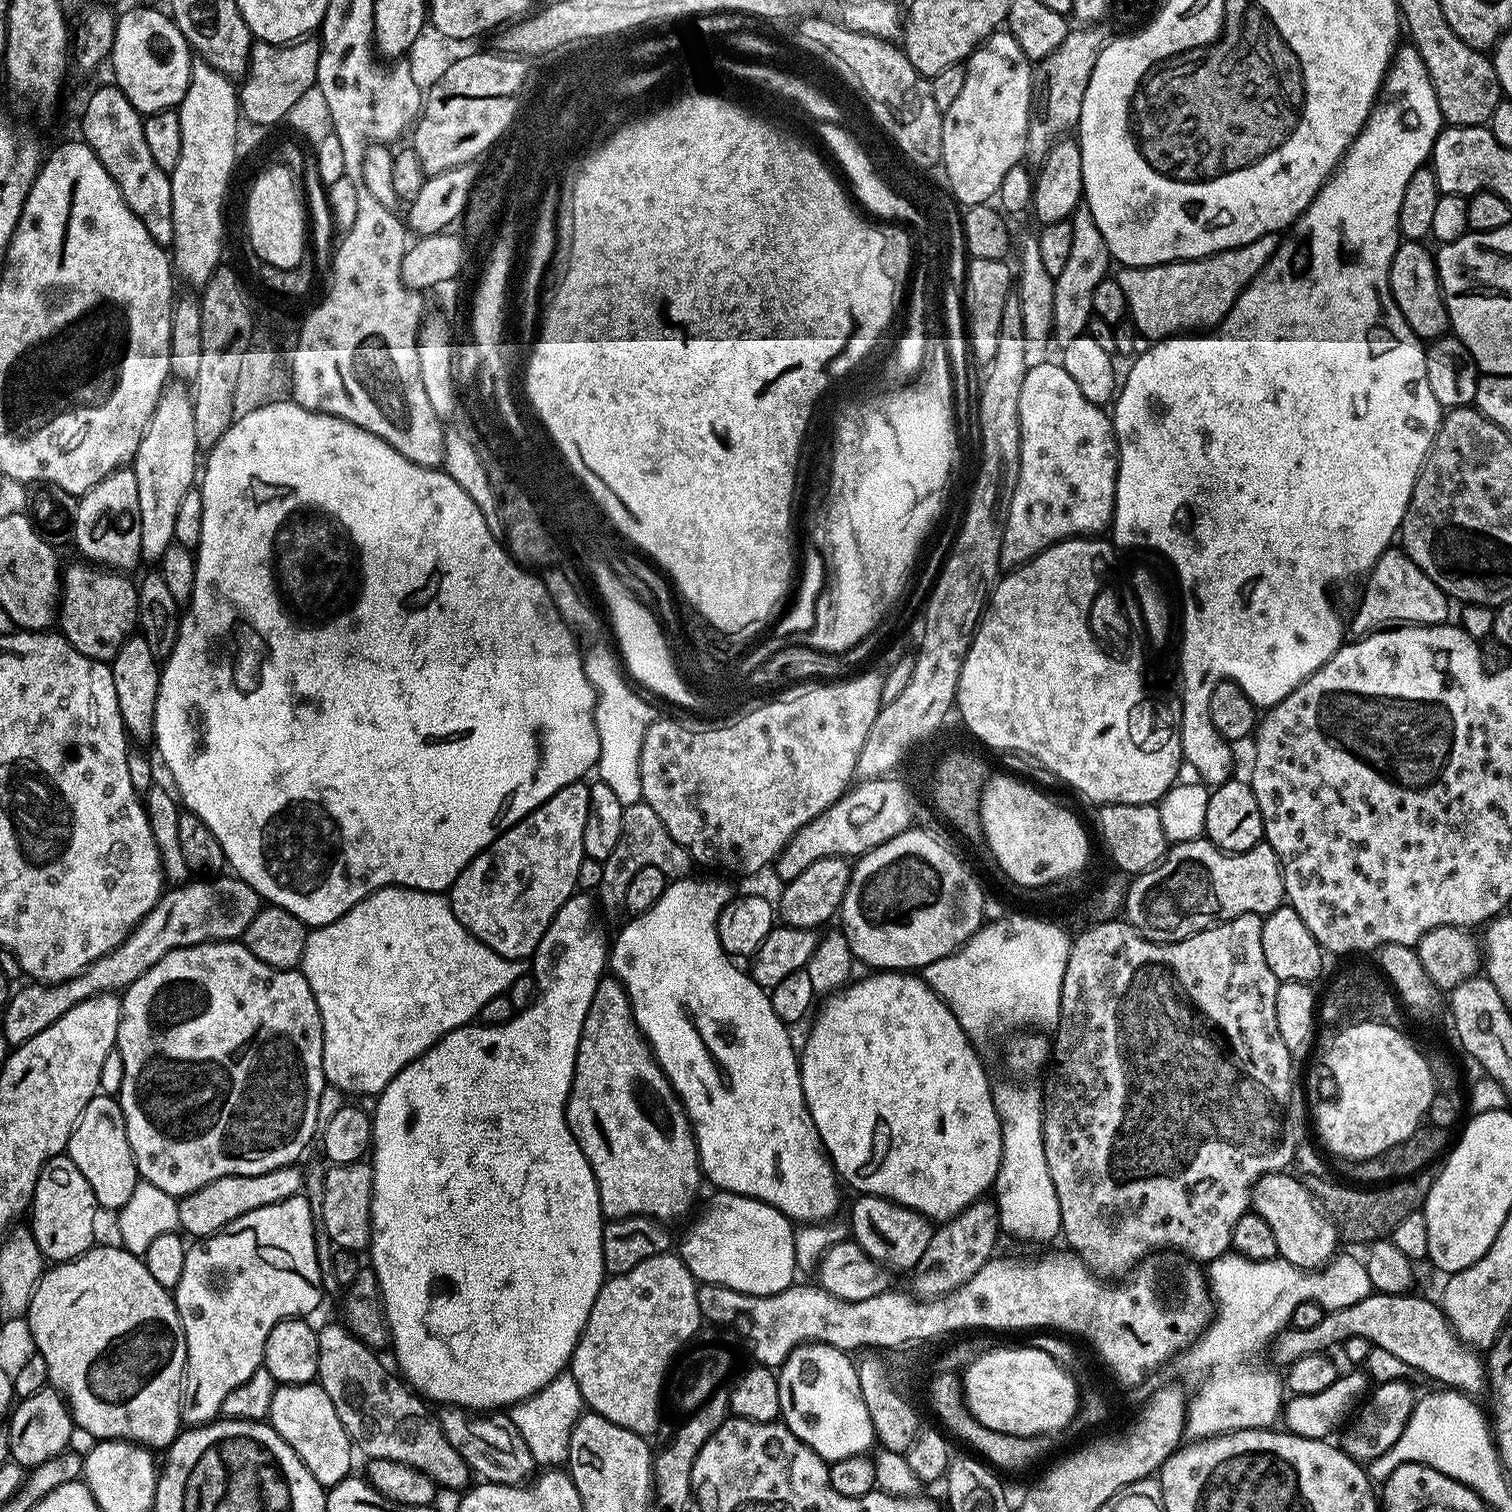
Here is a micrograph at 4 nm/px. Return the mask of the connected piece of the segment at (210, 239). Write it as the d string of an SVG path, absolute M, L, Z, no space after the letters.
M193 59L190 82L178 111L182 126L182 155L178 157L178 166L174 166L170 174L174 198L174 238L171 243L171 247L176 248L174 272L186 283L202 286L222 264L220 251L224 248L224 195L232 180L232 167L238 164L234 152L235 134L242 120L237 85L204 60Z

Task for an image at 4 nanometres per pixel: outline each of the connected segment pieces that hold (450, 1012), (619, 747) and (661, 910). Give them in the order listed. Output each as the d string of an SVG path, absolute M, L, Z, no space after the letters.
M380 888L377 892L371 892L362 902L358 902L351 908L346 914L342 914L342 918L338 918L334 922L329 924L323 924L321 928L314 928L309 931L308 937L306 938L306 946L304 947L304 958L302 961L302 971L306 982L310 982L310 990L314 994L314 1002L318 1002L318 1010L320 1011L320 1017L322 1018L322 1034L324 1035L324 1045L322 1046L322 1066L324 1067L324 1078L329 1085L332 1084L336 1088L341 1088L344 1092L349 1092L352 1096L369 1096L369 1098L375 1098L379 1096L380 1092L386 1085L402 1071L404 1067L410 1062L414 1062L417 1058L422 1055L427 1048L433 1048L436 1043L441 1040L446 1034L450 1034L450 1030L455 1028L461 1028L463 1024L473 1023L479 1017L482 1006L486 1006L486 1002L489 1002L495 996L503 996L507 993L511 984L514 982L519 975L526 972L526 964L524 960L507 960L502 954L498 954L494 950L490 950L490 946L486 946L478 938L474 938L474 934L470 934L466 930L466 926L462 926L462 922L458 922L458 918L454 914L451 903L439 892L423 892L417 888Z
M592 644L585 650L582 674L596 691L596 729L600 743L599 779L606 786L610 786L610 790L614 790L618 802L627 806L639 804L642 800L640 755L644 735L654 719L654 713L651 706L635 692L637 689L626 679L621 661L613 645L609 644Z
M676 878L664 889L662 898L654 902L650 910L631 917L632 921L617 934L616 940L610 944L610 972L620 985L626 990L636 1025L656 1055L660 1068L666 1078L672 1083L672 1088L684 1103L684 1109L692 1123L692 1133L696 1139L696 1149L700 1155L700 1170L717 1189L726 1192L737 1192L740 1196L752 1196L767 1204L772 1204L780 1213L793 1222L801 1225L822 1224L833 1219L832 1216L840 1208L841 1181L836 1169L832 1167L824 1144L820 1141L818 1130L814 1126L814 1118L810 1110L804 1105L802 1082L800 1081L800 1061L797 1049L792 1049L792 1040L788 1037L789 1025L783 1024L774 1014L771 995L752 980L747 971L739 968L737 961L724 951L722 942L718 938L718 918L720 911L734 899L734 891L724 880L692 880L693 878Z

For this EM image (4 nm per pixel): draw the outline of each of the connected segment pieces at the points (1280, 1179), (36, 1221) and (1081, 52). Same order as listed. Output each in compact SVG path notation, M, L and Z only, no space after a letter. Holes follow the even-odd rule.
M1282 1171L1263 1176L1252 1190L1251 1211L1266 1218L1274 1233L1279 1259L1305 1270L1319 1270L1337 1255L1338 1229L1306 1190L1303 1179L1288 1175Z
M66 1154L52 1156L39 1174L30 1205L30 1231L45 1261L64 1263L93 1247L98 1214L100 1207L94 1198L94 1190L78 1166Z
M1076 26L1066 34L1062 46L1054 50L1034 68L1034 111L1028 123L1026 138L1026 160L1029 165L1039 166L1050 154L1059 140L1077 127L1082 114L1082 98L1086 98L1086 86L1090 86L1090 74L1102 54L1106 35L1100 26ZM1032 163L1032 164L1031 164Z

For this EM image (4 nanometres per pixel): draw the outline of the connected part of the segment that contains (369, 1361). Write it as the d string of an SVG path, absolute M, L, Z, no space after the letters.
M337 1322L337 1324L328 1324L323 1329L322 1327L317 1331L316 1337L318 1338L318 1370L316 1371L318 1377L318 1383L322 1390L326 1390L326 1394L330 1397L330 1402L334 1402L334 1410L338 1410L338 1418L342 1418L342 1426L346 1426L348 1431L348 1436L352 1439L353 1445L357 1449L360 1448L365 1452L365 1457L371 1458L373 1460L389 1460L390 1462L402 1462L406 1466L411 1468L417 1468L422 1474L426 1474L431 1478L436 1485L441 1489L444 1488L460 1488L459 1490L464 1490L469 1487L470 1481L468 1481L468 1476L470 1477L470 1469L468 1465L464 1463L462 1457L459 1456L458 1450L447 1441L447 1438L443 1434L443 1428L439 1424L437 1417L431 1412L428 1413L429 1405L425 1403L423 1399L395 1371L388 1372L388 1368L379 1360L377 1353L373 1349L368 1348L357 1336L352 1335L348 1331L347 1327L343 1323Z

